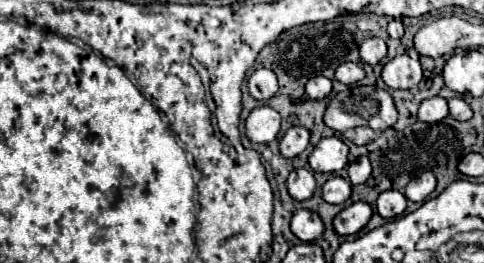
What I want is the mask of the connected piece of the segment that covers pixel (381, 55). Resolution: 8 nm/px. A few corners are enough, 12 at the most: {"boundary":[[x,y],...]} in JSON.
{"boundary":[[366,38],[362,62],[374,66],[386,58],[382,38]]}

